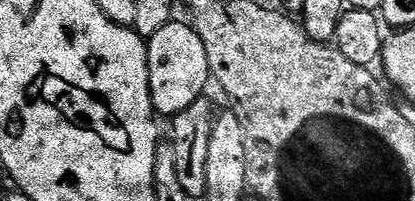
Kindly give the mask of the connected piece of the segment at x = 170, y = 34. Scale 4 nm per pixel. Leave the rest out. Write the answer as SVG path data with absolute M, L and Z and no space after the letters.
M172 22L164 26L164 30L156 30L148 38L146 53L148 54L148 74L150 75L150 97L154 103L154 111L159 117L173 118L180 115L192 102L203 99L206 83L211 83L210 67L208 66L208 53L204 51L204 42L200 42L200 34L189 23Z

